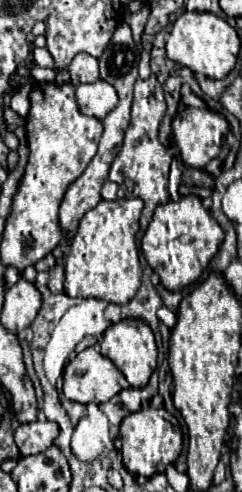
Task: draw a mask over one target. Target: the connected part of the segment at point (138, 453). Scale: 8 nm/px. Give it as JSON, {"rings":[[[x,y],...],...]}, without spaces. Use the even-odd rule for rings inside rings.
{"rings":[[[144,406],[138,412],[130,412],[120,424],[120,438],[122,438],[122,462],[124,466],[136,476],[152,476],[164,472],[168,464],[174,464],[180,448],[182,448],[182,430],[174,414],[166,408]]]}

